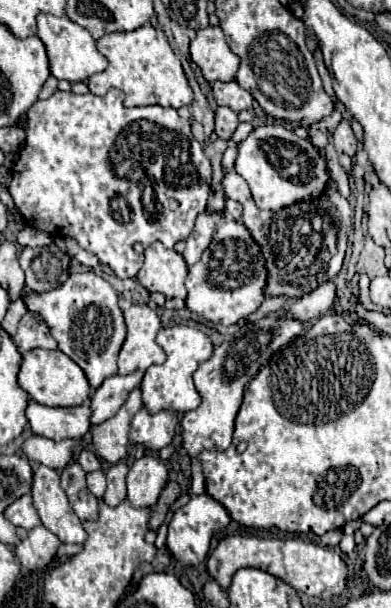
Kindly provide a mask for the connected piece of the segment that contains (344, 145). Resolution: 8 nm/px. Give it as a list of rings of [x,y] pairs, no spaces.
[[[343,118],[343,120],[339,122],[339,126],[337,126],[335,132],[333,132],[333,140],[335,140],[337,152],[345,152],[345,154],[349,154],[351,158],[355,156],[357,142],[355,142],[353,128],[351,128],[351,120],[349,120],[349,118]]]

